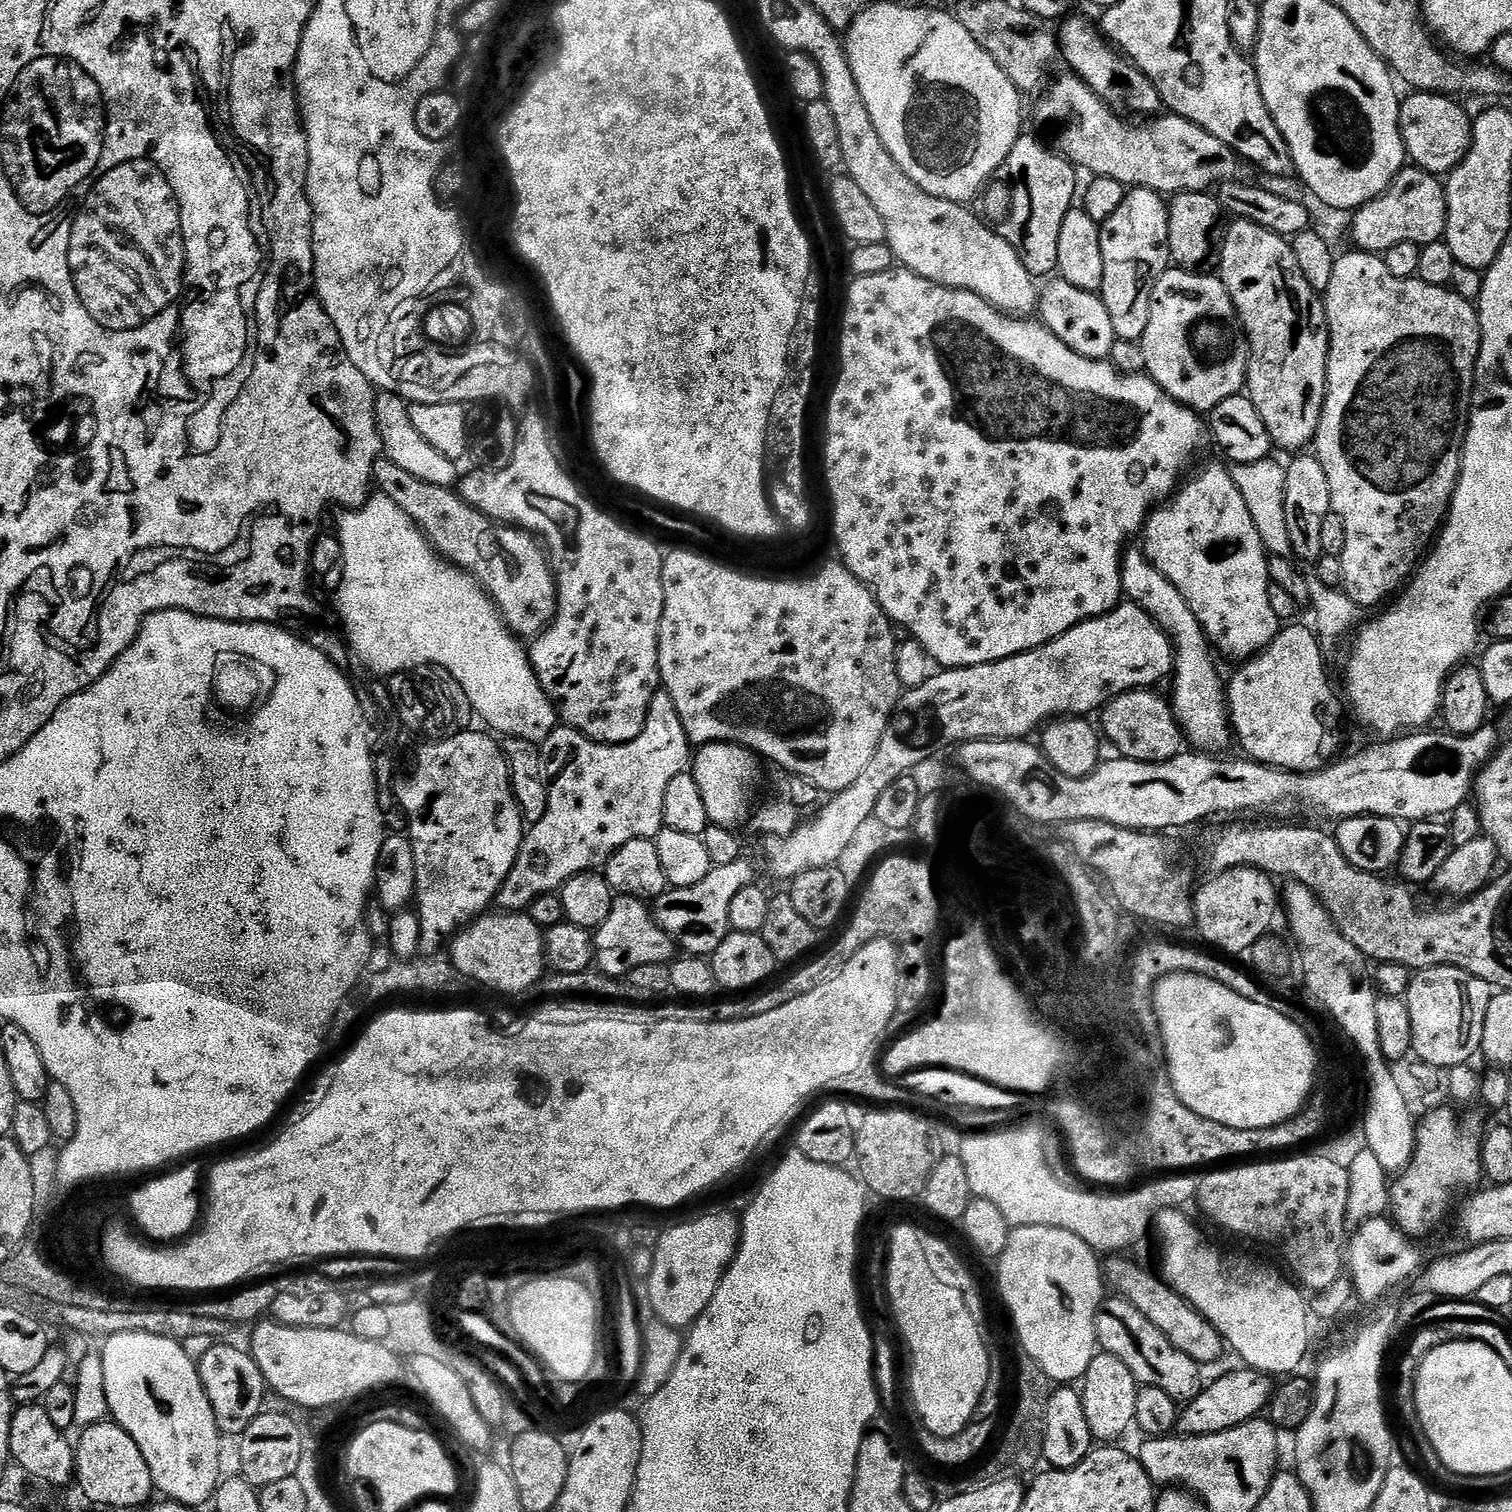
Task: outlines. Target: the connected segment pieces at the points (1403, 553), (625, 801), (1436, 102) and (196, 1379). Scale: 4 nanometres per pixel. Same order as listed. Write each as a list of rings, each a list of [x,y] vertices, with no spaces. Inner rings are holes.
[[[1351,251],[1345,256],[1336,256],[1336,265],[1330,274],[1330,286],[1322,293],[1328,319],[1328,389],[1316,431],[1314,455],[1322,462],[1322,470],[1326,470],[1326,482],[1330,482],[1332,511],[1338,513],[1342,522],[1346,522],[1346,546],[1339,555],[1342,588],[1356,605],[1366,610],[1375,604],[1383,605],[1407,585],[1448,515],[1448,503],[1452,501],[1460,477],[1460,455],[1464,449],[1464,434],[1468,430],[1468,413],[1472,410],[1472,392],[1476,388],[1480,317],[1477,305],[1462,298],[1451,287],[1434,286],[1418,278],[1398,278],[1386,270],[1383,255]]]
[[[657,691],[648,707],[644,728],[635,738],[625,744],[597,743],[596,752],[592,752],[592,748],[593,741],[580,738],[568,765],[557,774],[556,781],[551,781],[548,808],[542,818],[525,831],[518,858],[506,882],[500,887],[498,904],[501,909],[527,909],[529,902],[538,894],[556,892],[563,888],[574,874],[603,865],[608,857],[626,842],[655,837],[656,833],[665,827],[666,786],[670,786],[670,778],[674,778],[674,774],[685,771],[690,764],[690,741],[682,726],[682,718],[678,718],[678,710],[674,710],[674,698],[670,698],[668,692]]]
[[[1413,91],[1412,96],[1405,95],[1400,101],[1400,136],[1404,140],[1404,150],[1407,159],[1415,167],[1431,172],[1433,176],[1440,178],[1452,171],[1460,160],[1468,153],[1472,144],[1472,120],[1464,113],[1464,108],[1459,104],[1459,99],[1439,92]]]
[[[114,1334],[103,1341],[102,1348],[104,1352],[99,1353],[99,1358],[102,1362],[108,1411],[111,1419],[119,1424],[122,1430],[126,1430],[126,1434],[130,1434],[134,1442],[138,1442],[138,1450],[142,1450],[142,1458],[146,1458],[146,1466],[150,1466],[155,1491],[161,1497],[176,1500],[194,1510],[199,1509],[199,1504],[207,1505],[222,1479],[222,1433],[216,1425],[214,1406],[210,1406],[210,1398],[206,1398],[197,1361],[186,1354],[181,1341],[162,1338],[158,1334]]]

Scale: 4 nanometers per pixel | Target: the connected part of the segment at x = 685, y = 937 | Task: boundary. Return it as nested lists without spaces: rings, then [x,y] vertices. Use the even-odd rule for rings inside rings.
[[[747,858],[729,864],[717,864],[697,884],[687,884],[681,888],[669,887],[667,892],[655,897],[651,905],[656,924],[676,941],[685,953],[711,957],[712,952],[728,937],[730,931],[730,901],[734,894],[748,884],[757,883],[756,868]]]

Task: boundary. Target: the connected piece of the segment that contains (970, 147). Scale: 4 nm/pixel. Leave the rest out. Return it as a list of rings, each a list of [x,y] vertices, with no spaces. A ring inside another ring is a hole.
[[[869,3],[868,7],[852,21],[851,28],[847,29],[846,51],[850,70],[854,70],[854,82],[858,82],[858,90],[862,90],[862,102],[866,102],[866,110],[870,110],[870,118],[874,118],[874,130],[878,130],[878,138],[882,138],[886,150],[890,150],[894,162],[898,162],[898,166],[902,166],[902,170],[908,177],[931,196],[953,200],[963,205],[975,201],[984,183],[994,174],[994,170],[998,170],[998,166],[1002,166],[1014,142],[1022,134],[1022,128],[1020,128],[1022,94],[1016,89],[1014,82],[1010,82],[1010,78],[998,66],[998,62],[994,62],[994,58],[990,58],[990,54],[986,54],[986,50],[982,50],[982,46],[978,46],[974,38],[970,38],[970,30],[966,30],[966,26],[962,26],[962,22],[956,19],[951,11],[939,12],[936,8],[911,8],[908,4]]]

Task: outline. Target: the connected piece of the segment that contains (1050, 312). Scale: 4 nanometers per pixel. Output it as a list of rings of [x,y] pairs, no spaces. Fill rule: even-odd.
[[[1059,278],[1045,279],[1038,288],[1038,319],[1070,350],[1086,358],[1108,360],[1111,348],[1118,339],[1114,330],[1114,321],[1106,311],[1104,300],[1097,293],[1084,290]]]

